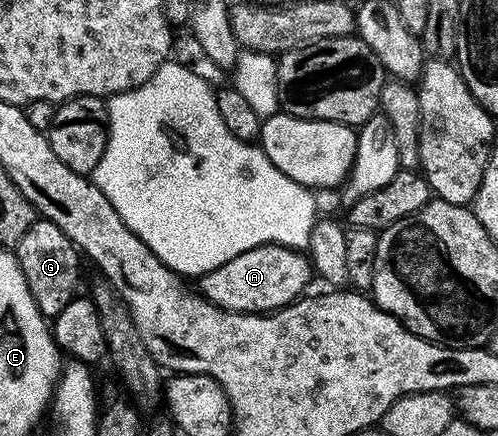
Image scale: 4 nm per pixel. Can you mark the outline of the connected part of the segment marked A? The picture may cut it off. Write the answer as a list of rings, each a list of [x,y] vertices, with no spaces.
[[[259,245],[202,274],[197,289],[217,307],[234,313],[274,313],[292,304],[306,290],[303,288],[311,277],[313,266],[300,250],[289,249],[286,245]]]

